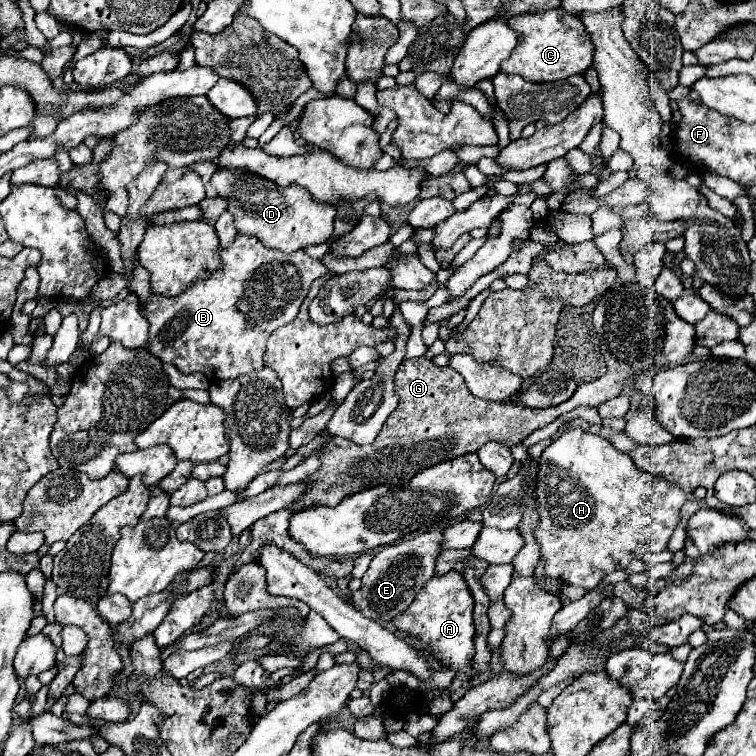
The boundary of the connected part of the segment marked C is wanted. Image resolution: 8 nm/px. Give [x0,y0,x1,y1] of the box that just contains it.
[500,8,592,82]

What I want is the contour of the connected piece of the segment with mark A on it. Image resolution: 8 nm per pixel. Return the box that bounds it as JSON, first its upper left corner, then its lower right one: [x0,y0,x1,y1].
[392,572,474,702]

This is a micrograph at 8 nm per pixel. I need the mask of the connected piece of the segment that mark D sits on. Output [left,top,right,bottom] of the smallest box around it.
[210,170,336,254]

